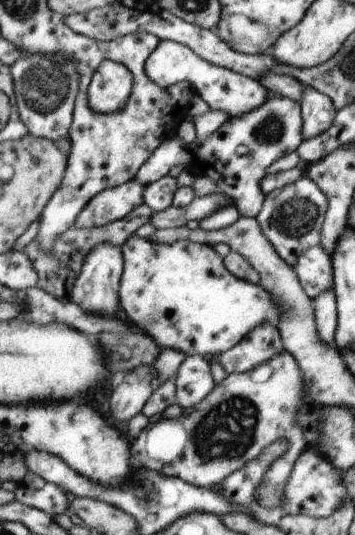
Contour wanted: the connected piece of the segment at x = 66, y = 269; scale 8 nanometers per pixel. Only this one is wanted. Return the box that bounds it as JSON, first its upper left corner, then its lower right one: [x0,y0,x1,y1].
[24,203,154,302]

